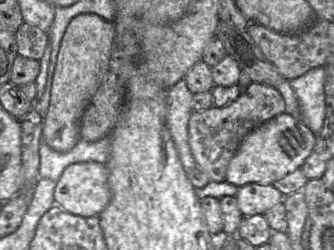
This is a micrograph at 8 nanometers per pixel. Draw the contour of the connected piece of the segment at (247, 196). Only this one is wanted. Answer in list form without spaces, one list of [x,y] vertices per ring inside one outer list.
[[[251,183],[239,187],[235,197],[242,215],[249,217],[264,215],[275,205],[283,203],[285,196],[273,185]]]

